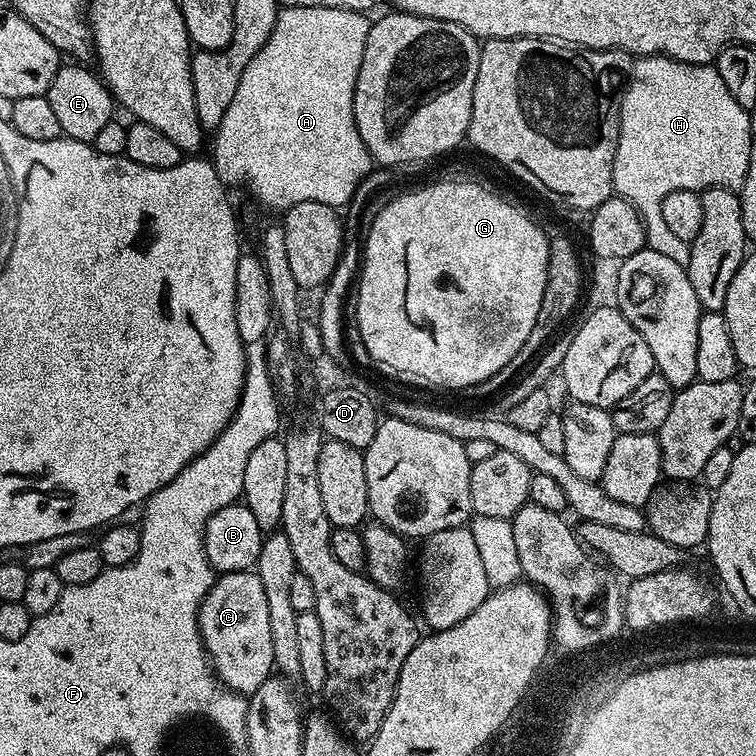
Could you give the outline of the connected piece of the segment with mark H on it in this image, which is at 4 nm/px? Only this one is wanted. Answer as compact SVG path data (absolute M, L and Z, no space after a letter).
M642 56L633 63L632 74L620 102L620 133L612 167L615 195L635 206L644 223L644 242L673 262L688 265L692 245L674 238L660 213L660 203L674 190L691 192L706 188L739 190L750 166L749 109L738 106L712 64L687 64L669 56Z

